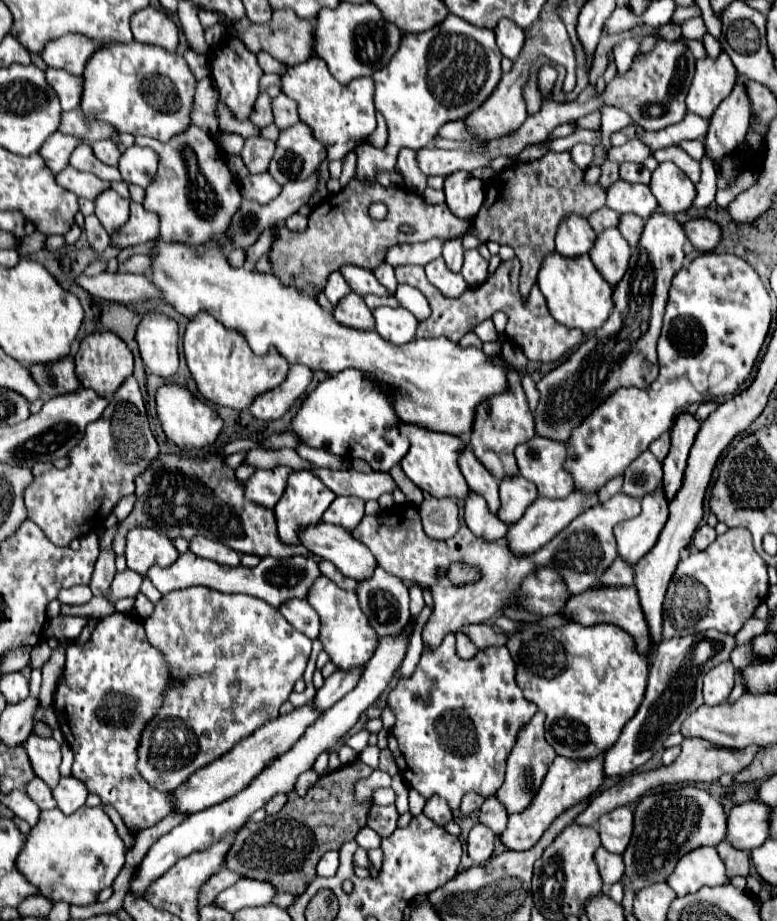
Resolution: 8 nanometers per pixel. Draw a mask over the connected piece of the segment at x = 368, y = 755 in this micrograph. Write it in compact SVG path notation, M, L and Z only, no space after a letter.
M368 745L362 753L360 753L360 759L370 765L373 770L378 771L378 755L380 755L380 749L376 745Z

